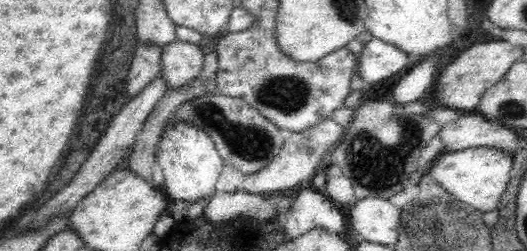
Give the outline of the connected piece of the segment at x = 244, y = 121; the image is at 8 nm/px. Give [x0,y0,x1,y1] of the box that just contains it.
[163,92,287,175]

